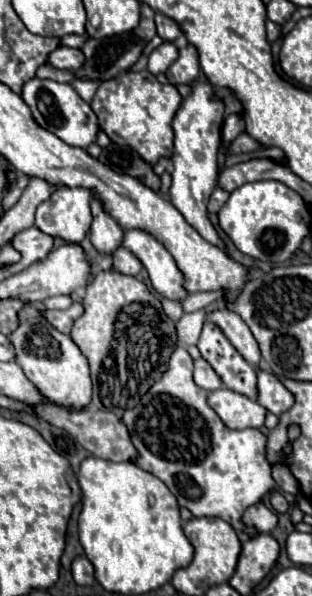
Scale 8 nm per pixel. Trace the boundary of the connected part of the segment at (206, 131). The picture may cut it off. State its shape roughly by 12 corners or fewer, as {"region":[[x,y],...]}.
{"region":[[192,84],[174,116],[170,200],[226,252],[206,204],[224,106]]}

